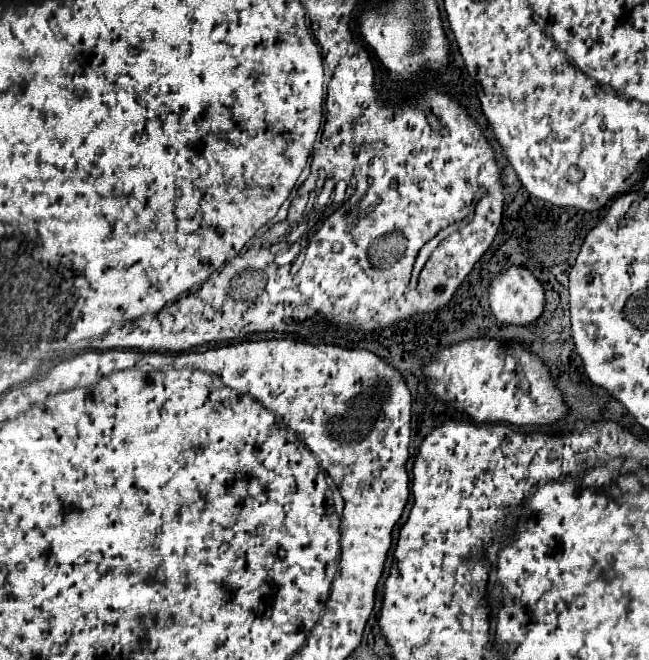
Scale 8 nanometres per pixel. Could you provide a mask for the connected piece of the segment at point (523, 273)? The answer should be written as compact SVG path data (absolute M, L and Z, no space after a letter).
M510 265L490 281L488 301L498 321L526 325L540 317L544 289L528 269Z

